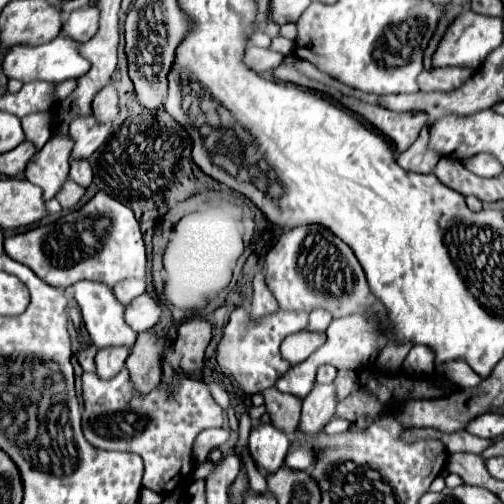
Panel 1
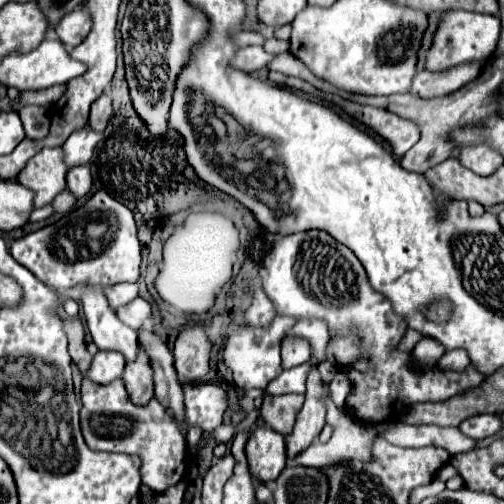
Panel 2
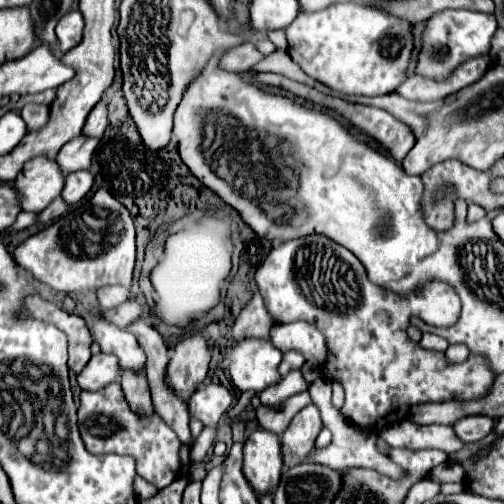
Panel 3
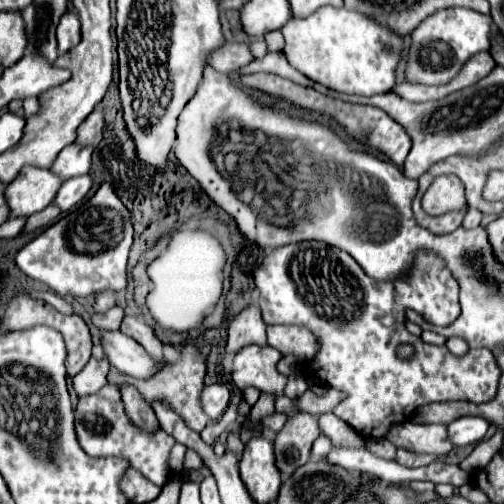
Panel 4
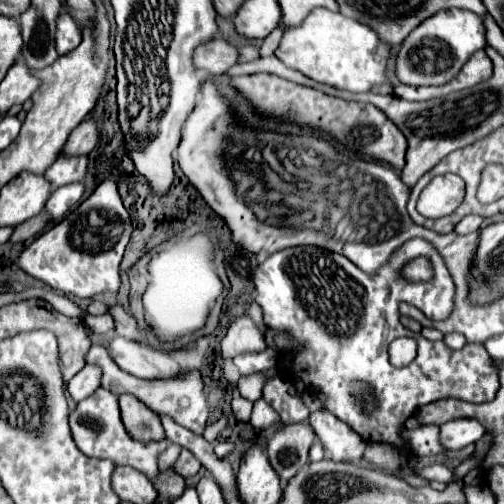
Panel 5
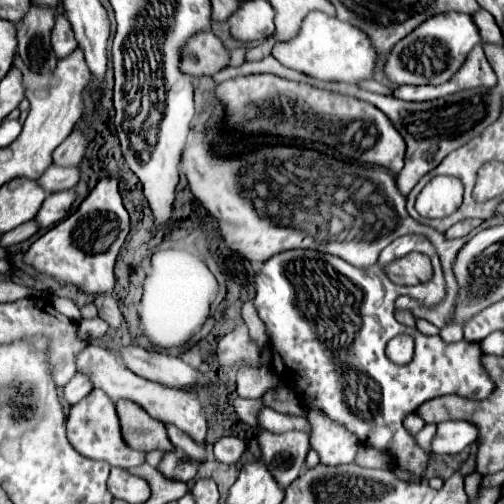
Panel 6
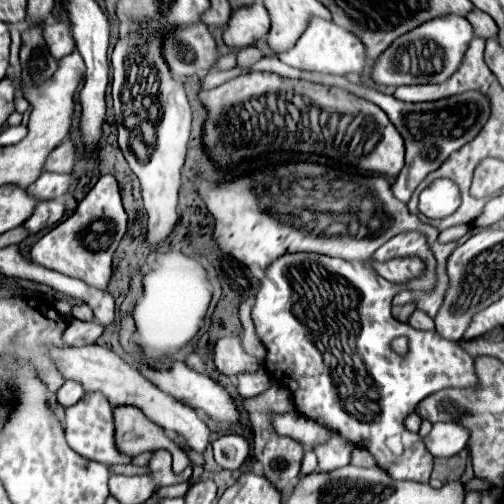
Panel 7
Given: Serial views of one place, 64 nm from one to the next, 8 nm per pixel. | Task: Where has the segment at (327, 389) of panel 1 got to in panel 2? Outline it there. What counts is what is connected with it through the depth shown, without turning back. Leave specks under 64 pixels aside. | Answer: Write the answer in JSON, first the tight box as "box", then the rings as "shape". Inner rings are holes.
{"box":[286,376,324,464],"shape":[[[310,376],[306,380],[306,402],[302,406],[302,410],[298,412],[294,430],[286,436],[286,454],[288,454],[288,464],[292,464],[292,456],[296,456],[296,452],[302,452],[302,448],[308,448],[308,444],[312,444],[314,436],[320,434],[320,430],[324,428],[324,404],[320,402],[320,396],[324,392],[322,382],[316,384],[314,378]]]}

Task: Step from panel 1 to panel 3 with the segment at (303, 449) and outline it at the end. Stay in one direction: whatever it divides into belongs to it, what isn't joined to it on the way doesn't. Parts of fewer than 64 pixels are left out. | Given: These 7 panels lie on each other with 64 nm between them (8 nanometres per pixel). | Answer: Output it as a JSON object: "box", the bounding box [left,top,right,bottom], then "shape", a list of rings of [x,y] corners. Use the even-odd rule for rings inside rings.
{"box":[308,378,404,480],"shape":[[[318,378],[308,386],[308,392],[314,400],[314,404],[320,408],[322,416],[324,416],[324,426],[334,426],[334,438],[332,444],[328,448],[322,450],[314,450],[312,452],[312,460],[324,466],[330,466],[334,470],[344,470],[344,468],[376,468],[376,472],[384,472],[384,476],[392,476],[392,480],[400,480],[400,476],[404,476],[404,468],[400,468],[398,464],[394,464],[392,460],[388,460],[388,456],[382,456],[376,450],[376,432],[364,432],[358,426],[354,426],[352,422],[348,422],[338,408],[332,406],[330,398],[332,398],[332,388],[330,382],[326,378]]]}

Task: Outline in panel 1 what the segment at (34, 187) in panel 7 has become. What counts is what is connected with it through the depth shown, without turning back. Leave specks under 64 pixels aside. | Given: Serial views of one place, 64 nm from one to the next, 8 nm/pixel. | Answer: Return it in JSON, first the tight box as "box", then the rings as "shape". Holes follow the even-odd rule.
{"box":[70,116,112,160],"shape":[[[94,116],[74,118],[72,124],[70,124],[70,136],[72,136],[72,142],[74,142],[72,160],[90,158],[96,152],[96,148],[100,148],[106,142],[110,132],[112,132],[110,122],[98,124],[94,120]]]}

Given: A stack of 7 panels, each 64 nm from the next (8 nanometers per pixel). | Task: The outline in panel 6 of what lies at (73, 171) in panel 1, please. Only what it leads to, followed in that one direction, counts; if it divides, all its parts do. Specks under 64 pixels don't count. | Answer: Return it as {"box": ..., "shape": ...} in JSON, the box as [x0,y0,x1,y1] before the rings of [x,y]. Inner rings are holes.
{"box":[34,190,76,228],"shape":[[[66,190],[66,192],[56,192],[56,194],[50,194],[44,204],[40,206],[34,222],[38,224],[38,228],[50,228],[54,224],[58,224],[60,220],[64,220],[68,216],[68,210],[74,202],[76,194],[74,190]]]}

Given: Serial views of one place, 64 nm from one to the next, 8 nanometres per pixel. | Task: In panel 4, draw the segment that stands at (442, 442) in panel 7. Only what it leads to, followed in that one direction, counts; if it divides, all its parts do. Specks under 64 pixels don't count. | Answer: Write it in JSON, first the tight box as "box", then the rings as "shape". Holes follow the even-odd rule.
{"box":[446,416,488,446],"shape":[[[464,416],[446,426],[448,438],[454,446],[468,446],[480,442],[488,430],[488,422],[478,416]]]}

